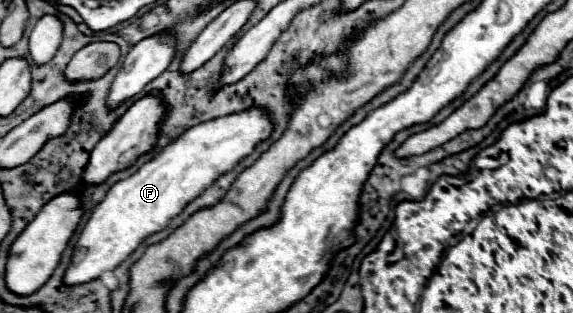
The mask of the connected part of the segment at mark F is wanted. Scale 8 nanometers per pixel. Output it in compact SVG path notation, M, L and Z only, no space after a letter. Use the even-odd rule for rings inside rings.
M250 108L238 114L202 122L180 134L152 160L148 160L136 174L116 182L92 208L90 218L74 248L70 266L64 274L64 284L88 284L98 280L104 272L114 270L140 246L146 236L160 232L174 216L184 210L188 202L200 196L218 176L230 172L256 148L258 142L266 140L270 132L272 122L268 112L262 108Z

